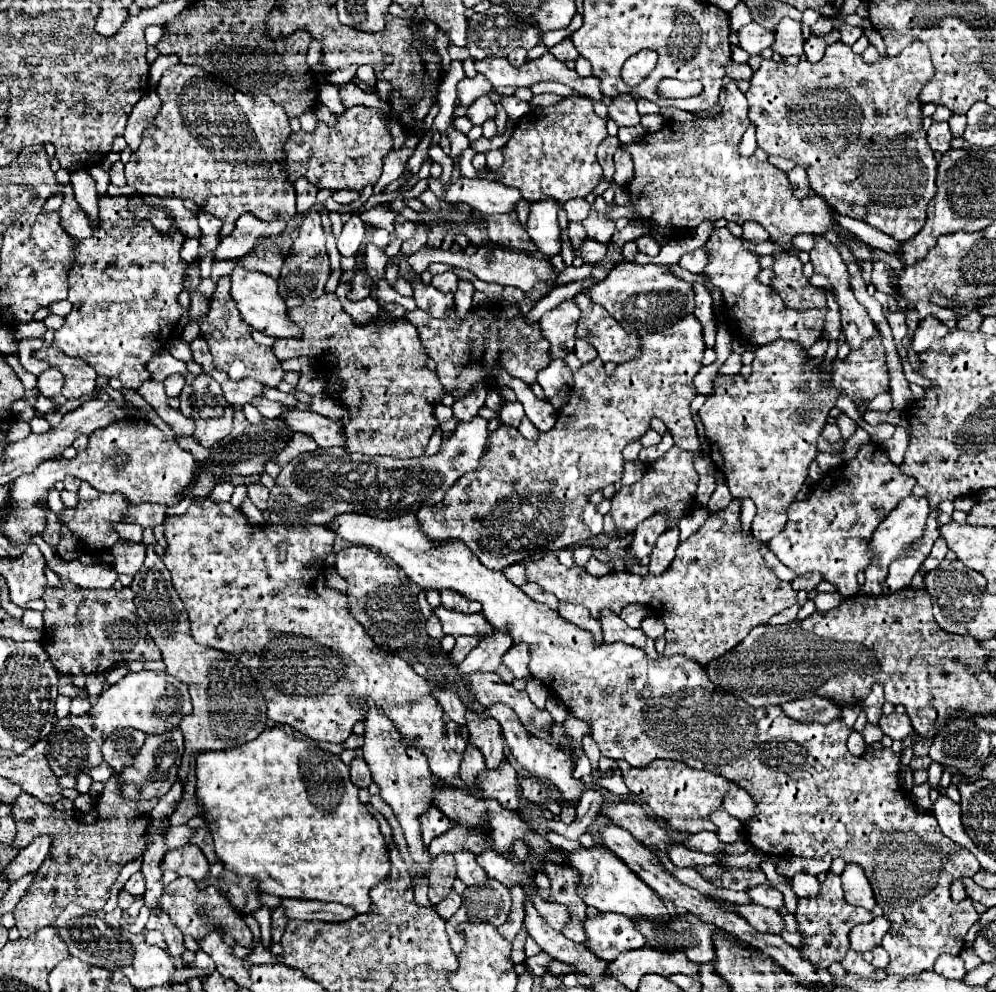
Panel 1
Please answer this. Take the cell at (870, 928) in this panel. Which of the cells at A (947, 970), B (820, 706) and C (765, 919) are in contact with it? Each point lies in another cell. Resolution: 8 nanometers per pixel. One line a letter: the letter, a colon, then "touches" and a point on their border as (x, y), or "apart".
A: apart
B: apart
C: apart

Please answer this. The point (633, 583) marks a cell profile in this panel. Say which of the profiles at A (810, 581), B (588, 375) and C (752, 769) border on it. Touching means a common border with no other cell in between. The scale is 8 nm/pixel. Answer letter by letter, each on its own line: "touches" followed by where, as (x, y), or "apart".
A: touches (792, 587)
B: touches (533, 557)
C: touches (685, 656)

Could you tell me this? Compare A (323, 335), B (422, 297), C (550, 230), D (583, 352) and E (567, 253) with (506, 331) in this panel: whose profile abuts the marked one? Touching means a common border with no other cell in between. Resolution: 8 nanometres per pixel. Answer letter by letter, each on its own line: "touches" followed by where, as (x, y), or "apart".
A: touches (418, 335)
B: touches (433, 315)
C: apart
D: apart
E: apart

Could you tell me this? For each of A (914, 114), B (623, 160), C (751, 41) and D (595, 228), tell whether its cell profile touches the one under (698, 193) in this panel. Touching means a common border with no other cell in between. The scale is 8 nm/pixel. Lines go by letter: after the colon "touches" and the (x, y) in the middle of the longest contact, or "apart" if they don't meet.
A: touches (747, 108)
B: touches (633, 164)
C: apart
D: touches (603, 216)

